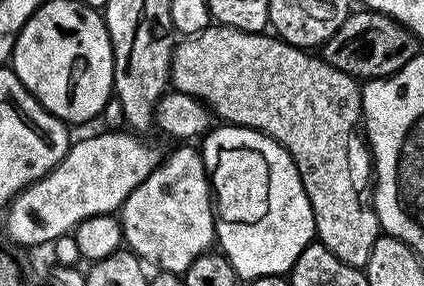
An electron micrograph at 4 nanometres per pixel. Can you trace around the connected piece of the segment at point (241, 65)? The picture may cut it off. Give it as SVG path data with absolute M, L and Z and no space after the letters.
M213 23L210 24L208 29L204 29L202 33L196 33L194 37L185 37L176 42L173 50L171 85L176 92L196 97L198 101L208 105L214 118L221 117L217 119L230 125L242 125L248 129L266 133L271 139L275 139L281 144L291 155L291 159L301 176L303 187L307 191L307 199L311 203L311 211L315 219L315 227L317 228L315 234L316 240L329 248L343 263L347 263L356 269L364 270L367 259L371 259L371 247L375 247L375 239L382 232L382 227L377 222L377 213L373 209L373 199L371 196L371 153L367 148L366 138L363 136L361 85L356 77L337 70L312 52L288 45L288 43L276 35L270 35L268 32L244 33L238 29L232 29L230 25Z

